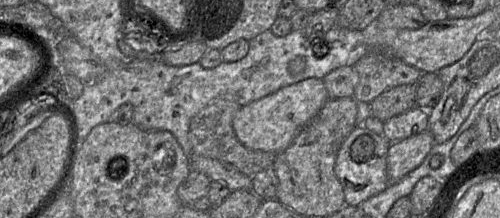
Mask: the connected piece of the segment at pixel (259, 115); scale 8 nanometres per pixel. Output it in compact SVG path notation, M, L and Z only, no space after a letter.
M308 78L242 106L234 115L233 129L240 143L248 149L280 153L290 146L328 100L323 79Z

